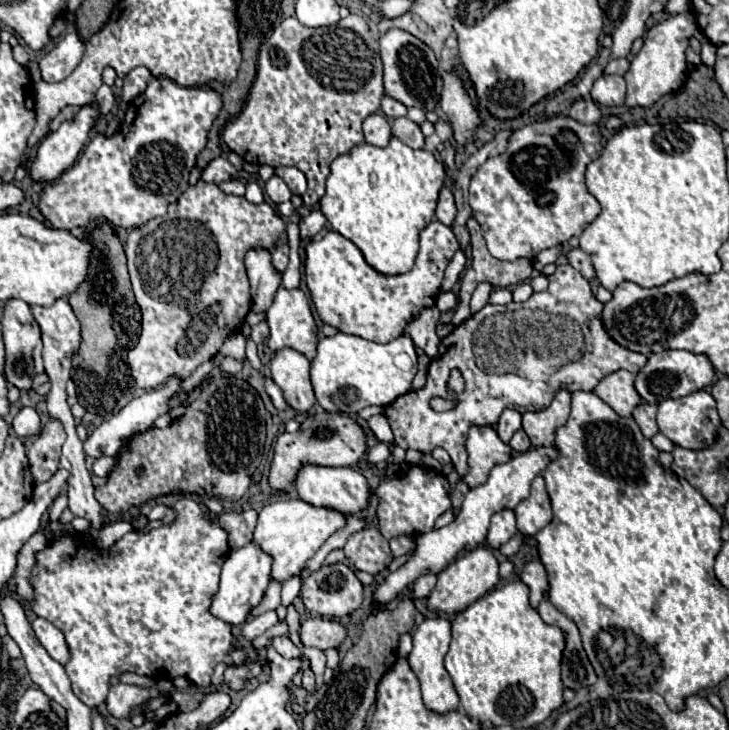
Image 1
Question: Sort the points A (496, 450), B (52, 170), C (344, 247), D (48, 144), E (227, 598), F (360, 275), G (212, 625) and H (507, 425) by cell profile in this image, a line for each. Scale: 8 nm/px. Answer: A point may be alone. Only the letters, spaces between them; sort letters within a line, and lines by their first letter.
A
B D
C F
E
G
H

